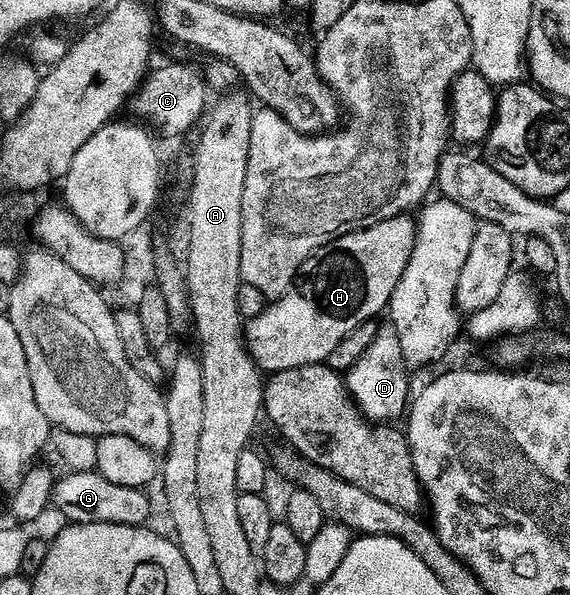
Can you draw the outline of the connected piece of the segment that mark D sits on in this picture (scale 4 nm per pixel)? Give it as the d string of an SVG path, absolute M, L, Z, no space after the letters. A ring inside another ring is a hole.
M391 323L385 326L373 337L373 342L365 349L365 354L353 365L353 370L347 373L349 394L356 401L358 409L370 422L397 423L406 416L411 405L409 393L409 376L411 370L405 364L403 347L399 347L399 335Z

